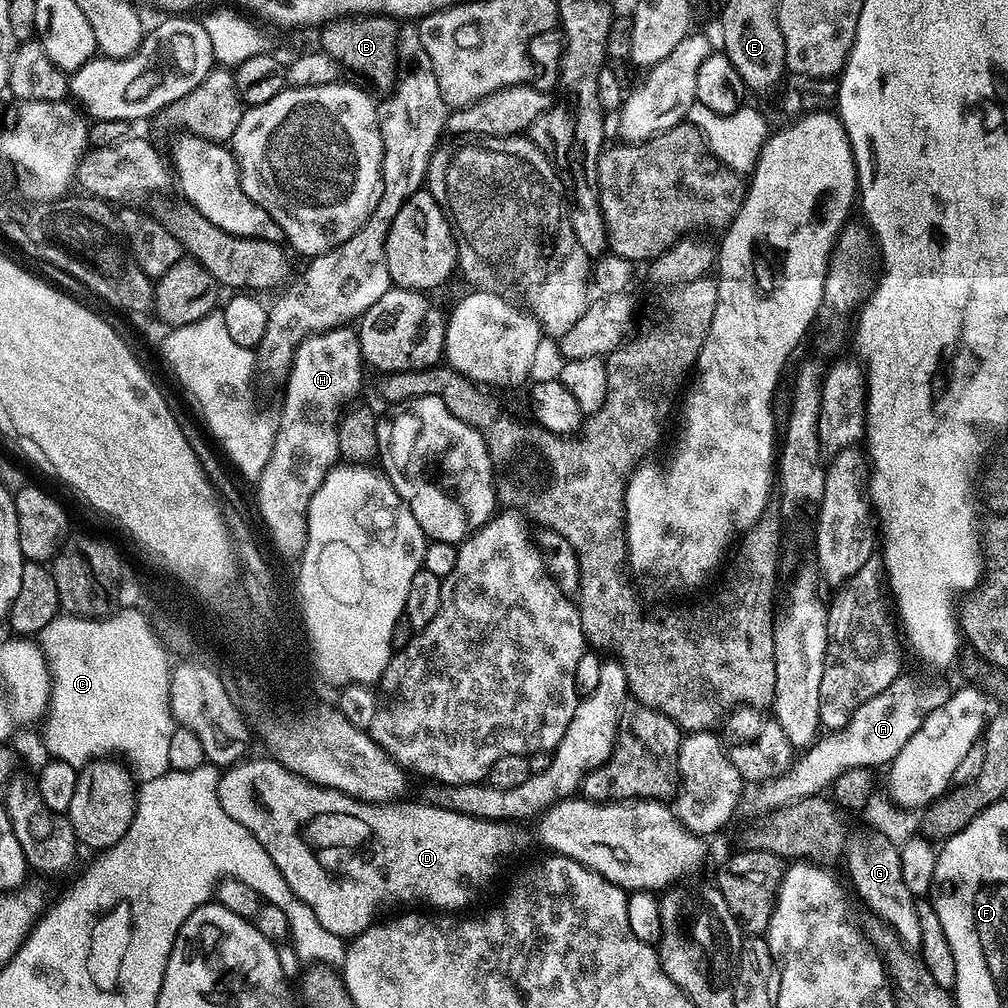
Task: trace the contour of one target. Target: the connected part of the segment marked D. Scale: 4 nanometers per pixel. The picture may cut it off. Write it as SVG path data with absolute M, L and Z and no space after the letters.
M245 758L221 775L218 796L222 810L262 842L266 854L274 858L274 866L278 866L286 878L292 893L310 906L314 918L318 918L330 934L341 938L361 936L388 914L383 912L399 904L453 914L474 903L480 891L491 886L504 860L510 859L524 844L524 832L520 829L523 827L516 822L474 818L454 810L442 810L427 802L370 804L345 792L311 784L274 758L267 759Z

